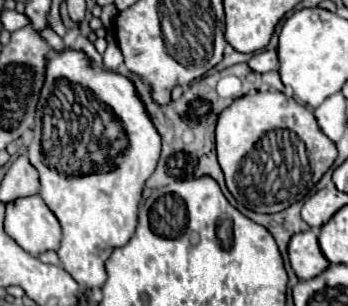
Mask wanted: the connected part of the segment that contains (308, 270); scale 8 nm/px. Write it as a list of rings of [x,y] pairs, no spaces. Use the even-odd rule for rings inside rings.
[[[313,230],[299,232],[291,238],[289,260],[299,280],[315,278],[329,266],[329,260],[323,256],[317,242],[317,234]]]

